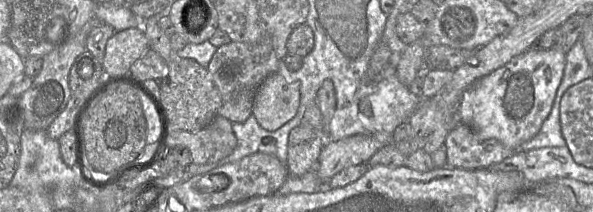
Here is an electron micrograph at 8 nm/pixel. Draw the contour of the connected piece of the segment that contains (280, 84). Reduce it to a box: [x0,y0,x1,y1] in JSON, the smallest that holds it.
[252,72,300,131]

